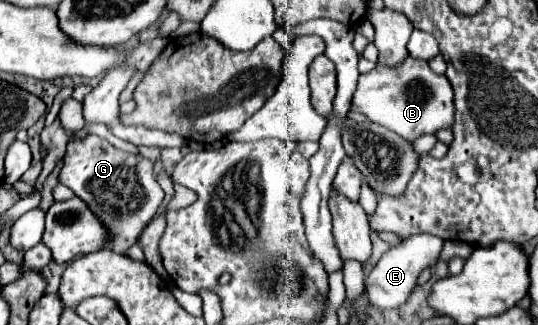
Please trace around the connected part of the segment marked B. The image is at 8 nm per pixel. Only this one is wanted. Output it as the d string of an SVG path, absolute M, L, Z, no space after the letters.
M410 58L396 68L376 66L372 72L358 76L358 88L352 96L350 110L366 114L372 122L386 126L406 140L416 140L422 134L436 134L440 128L450 128L454 122L454 90L446 76L430 70L426 60Z

